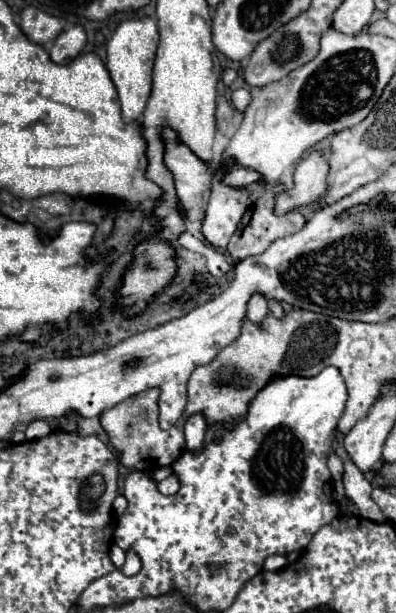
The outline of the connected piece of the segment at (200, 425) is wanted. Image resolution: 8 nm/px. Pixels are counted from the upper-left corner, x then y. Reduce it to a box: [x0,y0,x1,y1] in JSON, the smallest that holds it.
[185,414,207,454]

